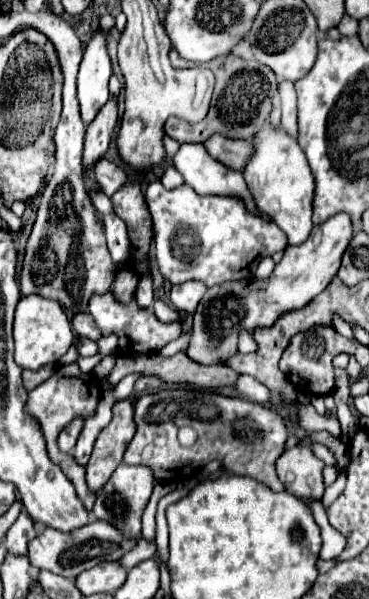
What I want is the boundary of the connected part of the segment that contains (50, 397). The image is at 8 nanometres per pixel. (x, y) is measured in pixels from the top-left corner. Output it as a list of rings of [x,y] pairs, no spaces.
[[[76,363],[72,365],[62,365],[54,371],[54,375],[38,385],[34,391],[30,391],[28,395],[28,403],[26,403],[26,411],[30,415],[34,415],[38,419],[38,423],[42,425],[42,431],[44,431],[44,439],[46,439],[46,445],[48,445],[48,455],[50,459],[62,467],[62,471],[66,473],[66,477],[76,485],[76,491],[78,491],[78,497],[82,499],[82,503],[88,507],[90,511],[90,505],[94,505],[94,493],[88,491],[86,487],[86,481],[84,481],[84,467],[80,465],[74,465],[74,457],[72,455],[64,455],[58,451],[56,447],[56,439],[60,435],[60,431],[74,419],[82,418],[86,419],[96,413],[98,409],[98,403],[100,403],[100,397],[102,397],[102,387],[100,387],[100,379],[94,375],[94,373],[82,373],[78,369]]]

